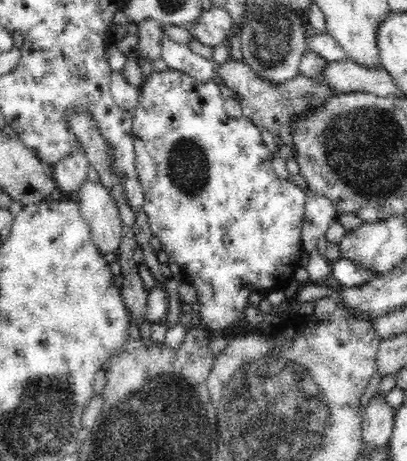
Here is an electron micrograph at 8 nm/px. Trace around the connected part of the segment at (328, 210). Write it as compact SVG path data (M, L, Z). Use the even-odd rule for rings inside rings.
M324 195L309 197L304 208L305 219L301 230L302 251L310 255L337 215L333 202Z

